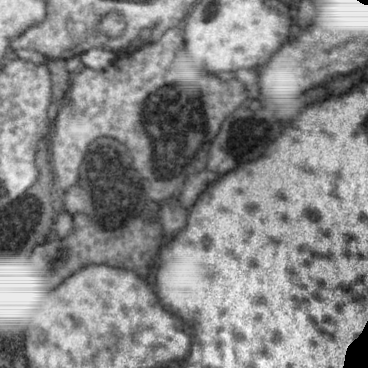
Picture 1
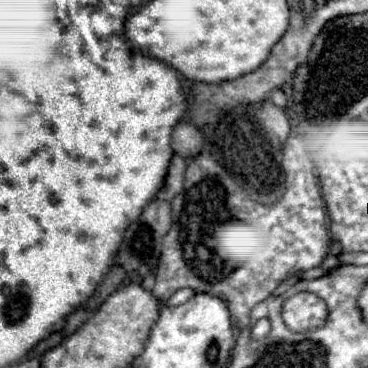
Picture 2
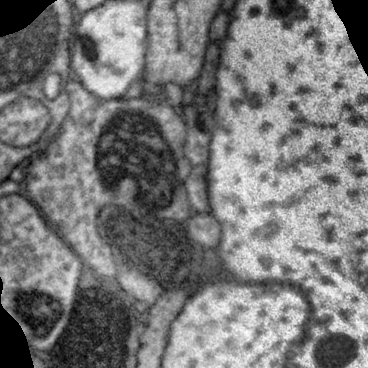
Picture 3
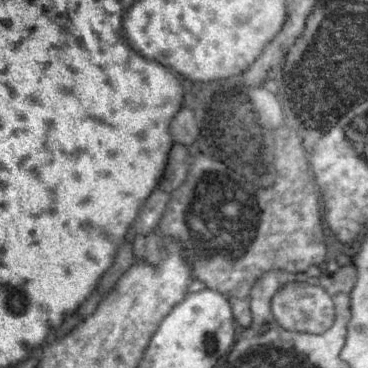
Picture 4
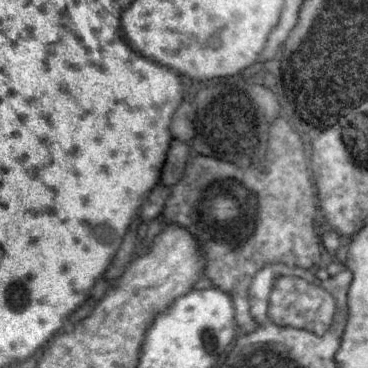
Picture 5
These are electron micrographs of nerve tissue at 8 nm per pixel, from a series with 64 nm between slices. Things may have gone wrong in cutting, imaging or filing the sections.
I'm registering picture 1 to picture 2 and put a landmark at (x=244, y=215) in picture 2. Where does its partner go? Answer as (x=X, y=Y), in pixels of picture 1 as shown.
(x=137, y=136)

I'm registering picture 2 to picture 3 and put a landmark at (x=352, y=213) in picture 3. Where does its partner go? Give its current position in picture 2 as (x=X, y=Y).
(x=45, y=85)

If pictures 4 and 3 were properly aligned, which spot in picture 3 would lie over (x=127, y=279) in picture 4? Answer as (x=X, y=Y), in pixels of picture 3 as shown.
(x=194, y=74)

